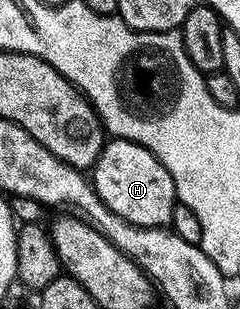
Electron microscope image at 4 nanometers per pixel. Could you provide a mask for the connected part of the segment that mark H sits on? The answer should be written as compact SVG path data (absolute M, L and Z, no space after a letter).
M111 139L92 169L92 183L98 197L113 212L141 228L170 228L174 208L180 204L172 174L144 146L127 140Z

